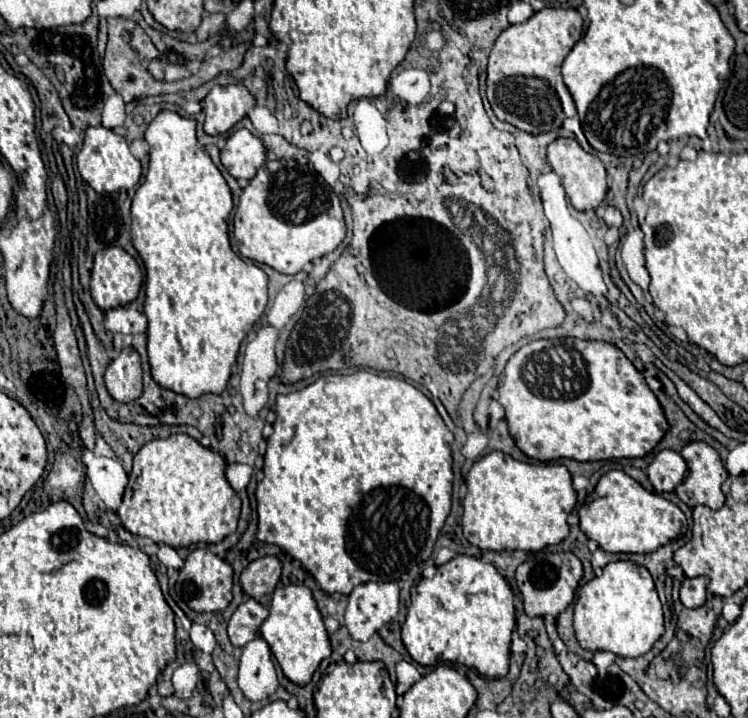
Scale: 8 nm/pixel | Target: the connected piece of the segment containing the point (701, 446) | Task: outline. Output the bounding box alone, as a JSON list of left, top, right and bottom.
[675,442,727,510]

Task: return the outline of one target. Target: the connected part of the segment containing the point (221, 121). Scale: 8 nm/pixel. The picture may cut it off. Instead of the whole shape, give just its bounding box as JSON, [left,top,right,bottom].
[201,84,255,136]

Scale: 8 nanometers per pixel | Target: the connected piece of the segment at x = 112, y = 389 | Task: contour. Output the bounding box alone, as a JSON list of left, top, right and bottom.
[105,346,143,402]

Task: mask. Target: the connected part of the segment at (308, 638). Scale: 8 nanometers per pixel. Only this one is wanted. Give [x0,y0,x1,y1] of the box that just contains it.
[261,584,331,686]

